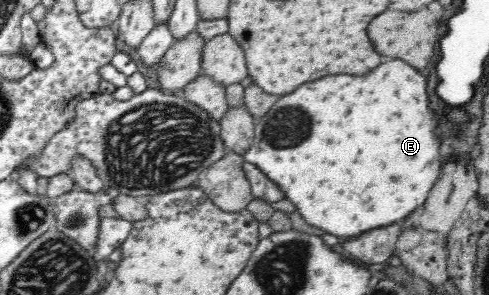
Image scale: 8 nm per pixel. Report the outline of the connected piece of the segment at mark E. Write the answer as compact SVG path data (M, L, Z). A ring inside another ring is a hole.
M394 59L388 63L378 65L378 69L374 69L368 75L356 77L356 75L328 75L324 79L312 81L312 83L304 83L302 87L298 87L298 91L283 95L270 108L270 111L256 120L254 128L254 141L248 152L242 154L244 162L254 164L270 181L274 182L280 190L284 191L284 197L290 199L296 205L296 211L302 215L302 219L312 225L318 227L330 235L336 237L344 237L344 239L354 239L364 231L370 229L378 229L378 227L388 227L398 221L404 221L408 215L416 209L419 212L422 203L426 201L426 195L430 193L434 182L438 179L438 171L440 171L440 141L436 137L436 115L434 111L428 111L428 91L426 91L426 77L422 77L418 71L414 71L414 67L410 67L408 63Z

